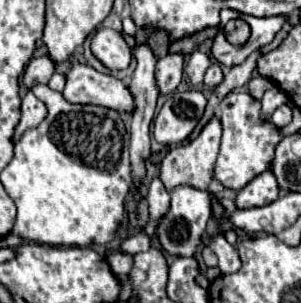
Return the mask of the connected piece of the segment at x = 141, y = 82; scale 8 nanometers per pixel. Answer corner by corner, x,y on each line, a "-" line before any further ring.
135,46
135,58
137,58
137,68
133,76
129,78
129,92
133,94
135,100
135,112
133,112
133,122
131,122
131,166
133,166
133,192
139,190
141,180
145,178
145,160
151,156
151,122
155,117
158,93
155,88
155,56
149,46

